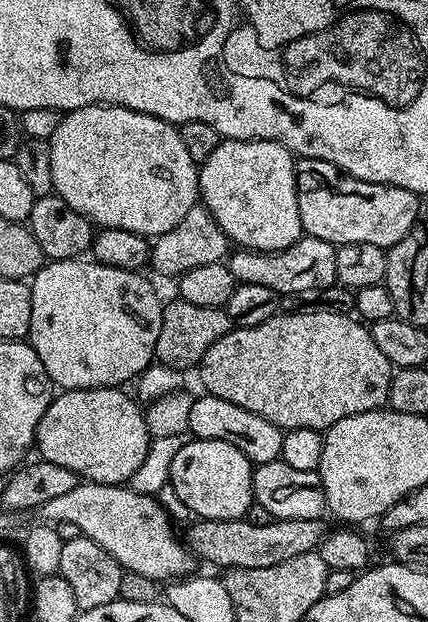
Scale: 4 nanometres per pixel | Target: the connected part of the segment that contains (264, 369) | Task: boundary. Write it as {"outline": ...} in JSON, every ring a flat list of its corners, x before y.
{"outline":[[289,311,269,317,269,321,261,321,261,325,235,327,221,341,213,341,209,345,209,353,200,361,197,374,203,382,202,390,208,395,222,397,224,401,233,401,233,405,241,405,241,409,249,409,249,413,257,413,257,417,265,417,265,421,273,421,273,425,283,428,284,431,293,429,317,429,326,432,327,428,337,425,345,417,353,417,357,413,380,410,386,404,393,364,377,349,377,341,373,341,370,330,358,318,341,313,313,313,312,311]]}

